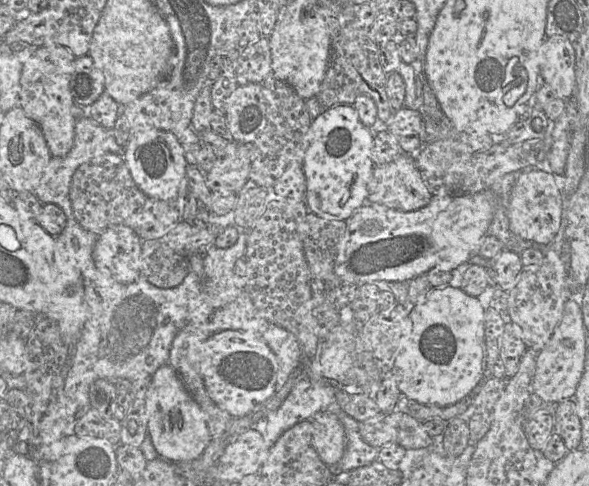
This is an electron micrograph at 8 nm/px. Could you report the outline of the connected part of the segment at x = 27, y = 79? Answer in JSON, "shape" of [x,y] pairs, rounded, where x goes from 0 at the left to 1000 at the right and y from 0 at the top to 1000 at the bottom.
{"shape":[[[107,95],[59,99],[42,128],[34,163],[32,220],[70,263],[88,323],[110,323],[124,302],[129,243],[122,235],[119,167],[127,115]]]}

